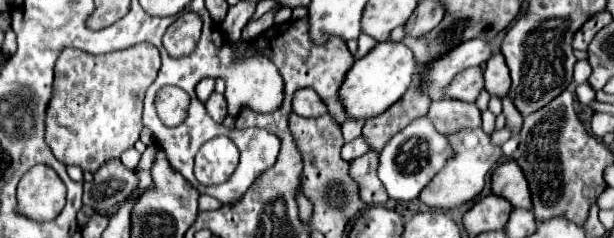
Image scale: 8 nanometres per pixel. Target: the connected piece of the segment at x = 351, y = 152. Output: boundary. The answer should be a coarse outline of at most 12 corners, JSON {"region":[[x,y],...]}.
{"region":[[356,137],[344,143],[342,159],[352,161],[364,155],[368,147],[366,139]]}

